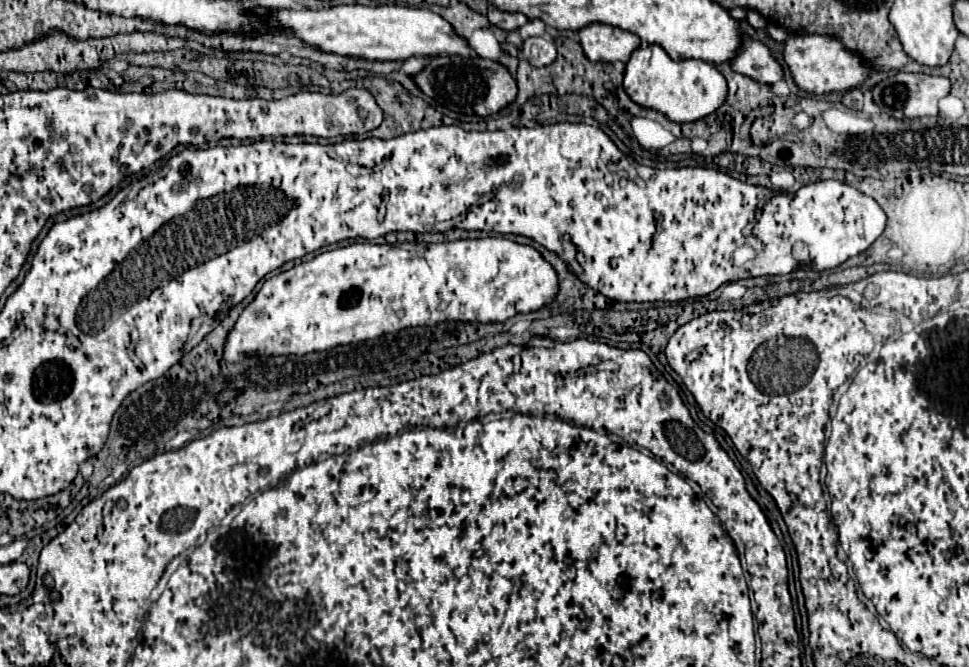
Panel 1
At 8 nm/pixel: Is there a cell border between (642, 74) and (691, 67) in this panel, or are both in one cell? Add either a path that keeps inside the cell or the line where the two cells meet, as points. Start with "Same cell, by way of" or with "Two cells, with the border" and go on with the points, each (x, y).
Same cell, by way of (680, 82)

